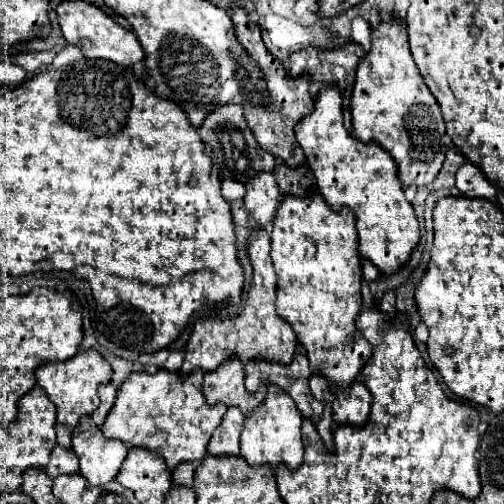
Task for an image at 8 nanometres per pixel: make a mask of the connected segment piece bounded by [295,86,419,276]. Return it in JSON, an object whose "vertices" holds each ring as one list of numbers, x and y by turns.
{"vertices":[[331,86,319,92,315,110,309,118,299,122,295,134,325,202,335,212,343,206,353,212,361,256,375,264,385,276,399,272,419,244,419,222,413,206,405,198,403,186,399,186,391,156,379,150,379,146,367,146,355,140,345,130,341,94,339,90,331,90]]}

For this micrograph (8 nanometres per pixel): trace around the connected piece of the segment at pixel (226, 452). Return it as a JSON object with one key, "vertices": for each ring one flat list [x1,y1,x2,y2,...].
{"vertices":[[227,410,219,430,211,436,207,452,211,456,239,456,239,436,243,430,243,414,239,410]]}

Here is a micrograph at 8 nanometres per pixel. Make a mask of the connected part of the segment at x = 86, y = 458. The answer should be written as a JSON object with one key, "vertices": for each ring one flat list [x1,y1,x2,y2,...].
{"vertices":[[83,416,73,430,73,452,81,464,81,476,91,486,105,486,115,480,129,448,123,442,109,440,91,422,91,416]]}

